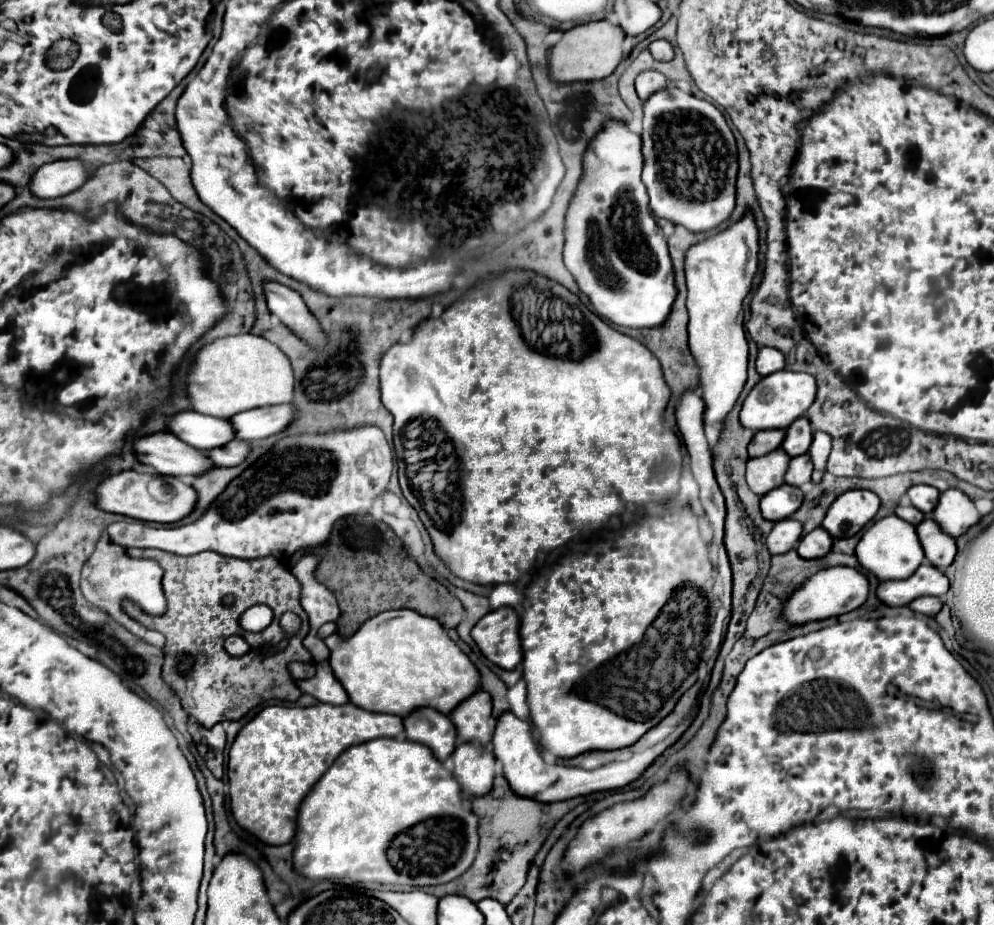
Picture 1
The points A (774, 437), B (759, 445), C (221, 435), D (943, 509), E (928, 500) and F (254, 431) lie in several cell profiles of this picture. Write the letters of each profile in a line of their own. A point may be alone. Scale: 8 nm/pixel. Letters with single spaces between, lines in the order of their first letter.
A B
C
D
E
F

